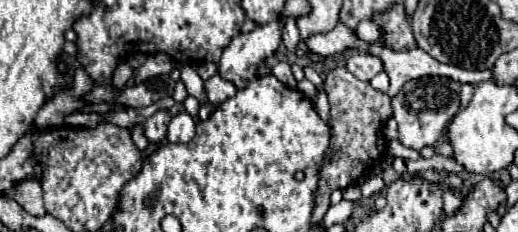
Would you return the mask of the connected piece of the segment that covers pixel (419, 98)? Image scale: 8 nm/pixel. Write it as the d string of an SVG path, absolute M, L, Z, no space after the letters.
M425 77L405 83L397 97L391 101L393 119L399 123L399 141L405 147L421 151L425 145L433 145L441 139L447 125L459 111L459 95L443 95L443 77Z

